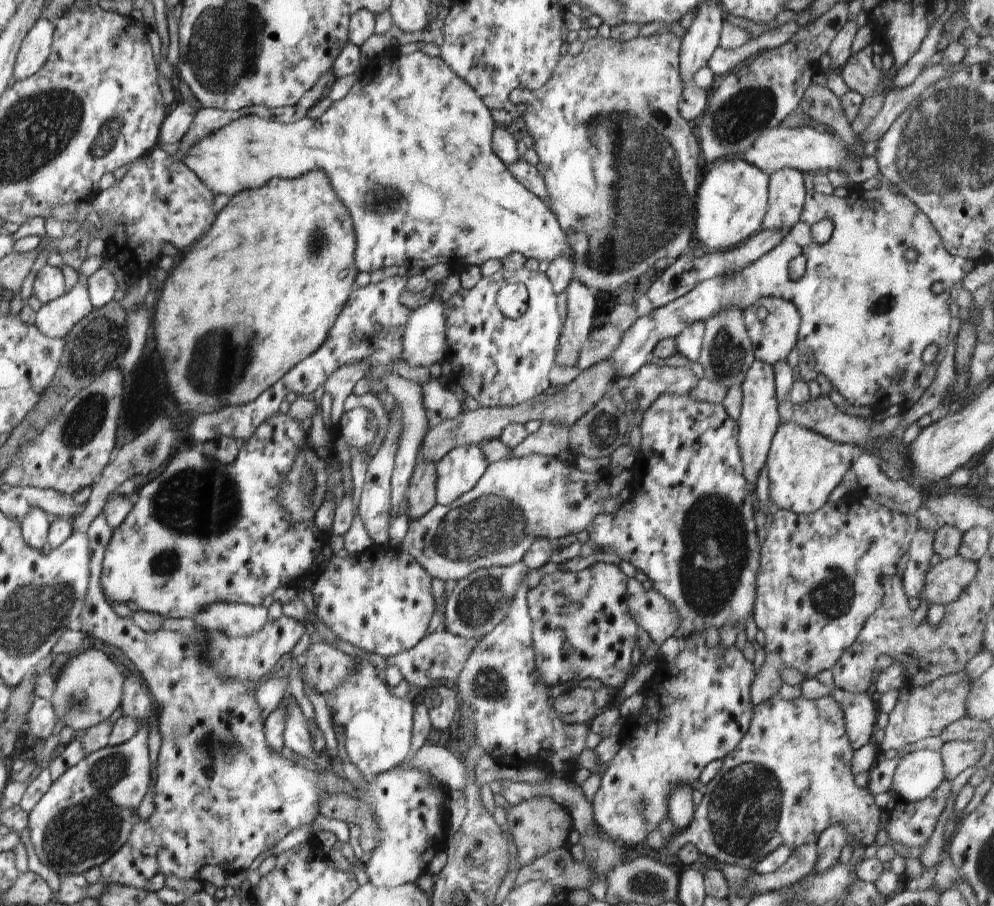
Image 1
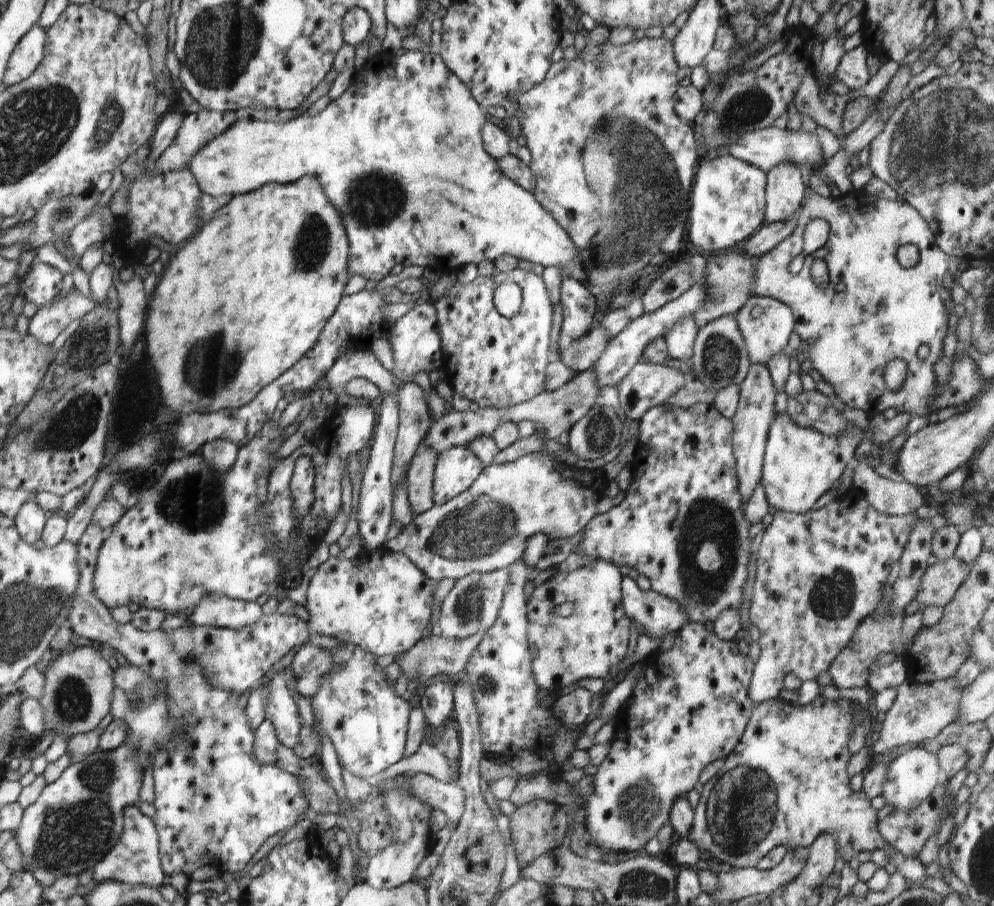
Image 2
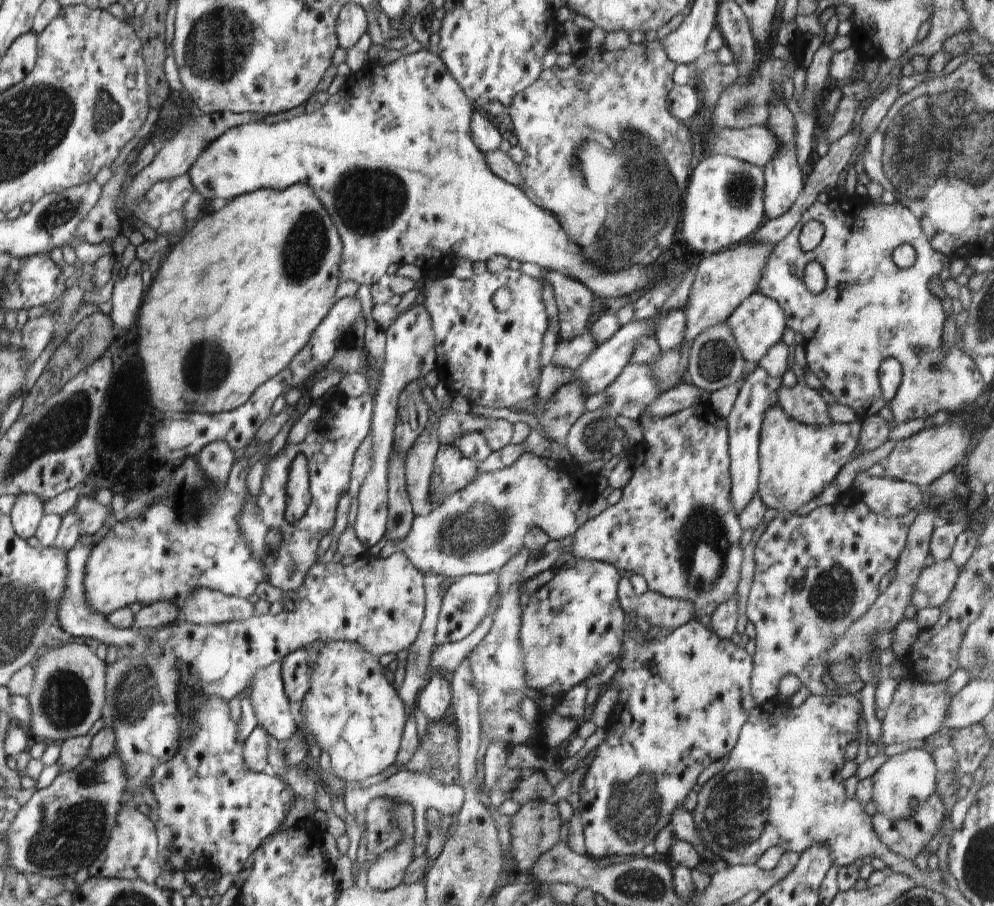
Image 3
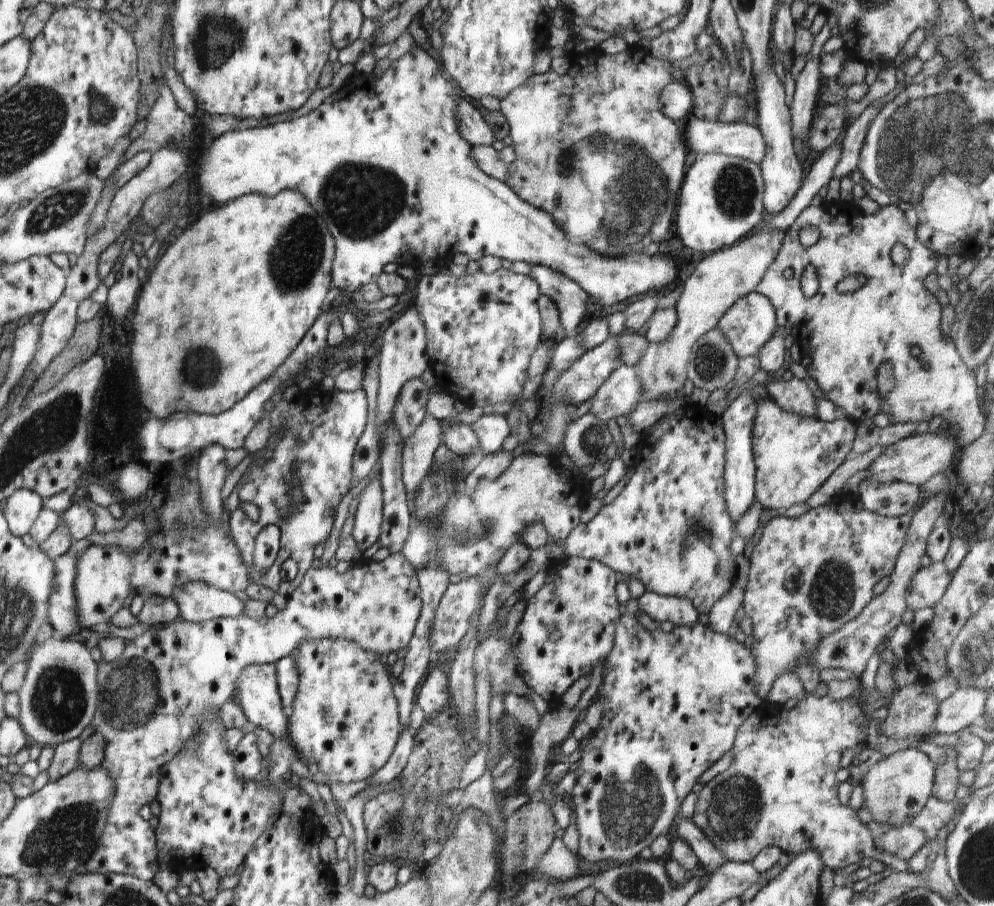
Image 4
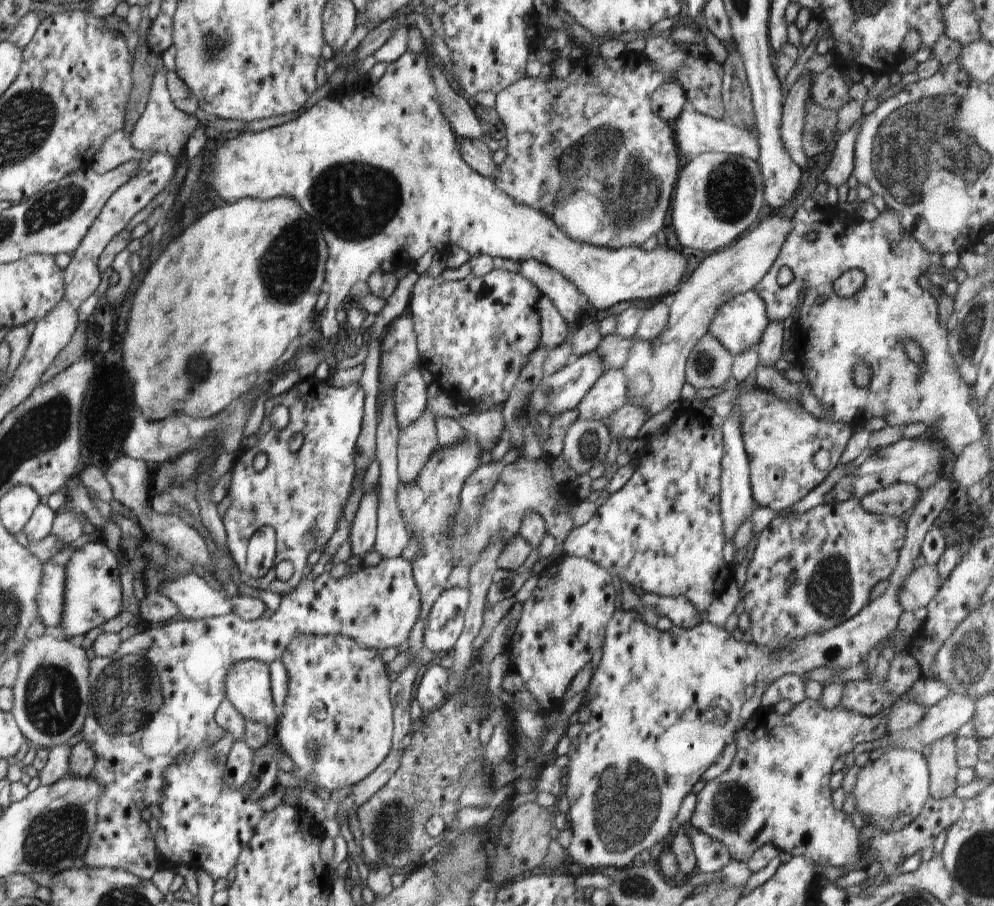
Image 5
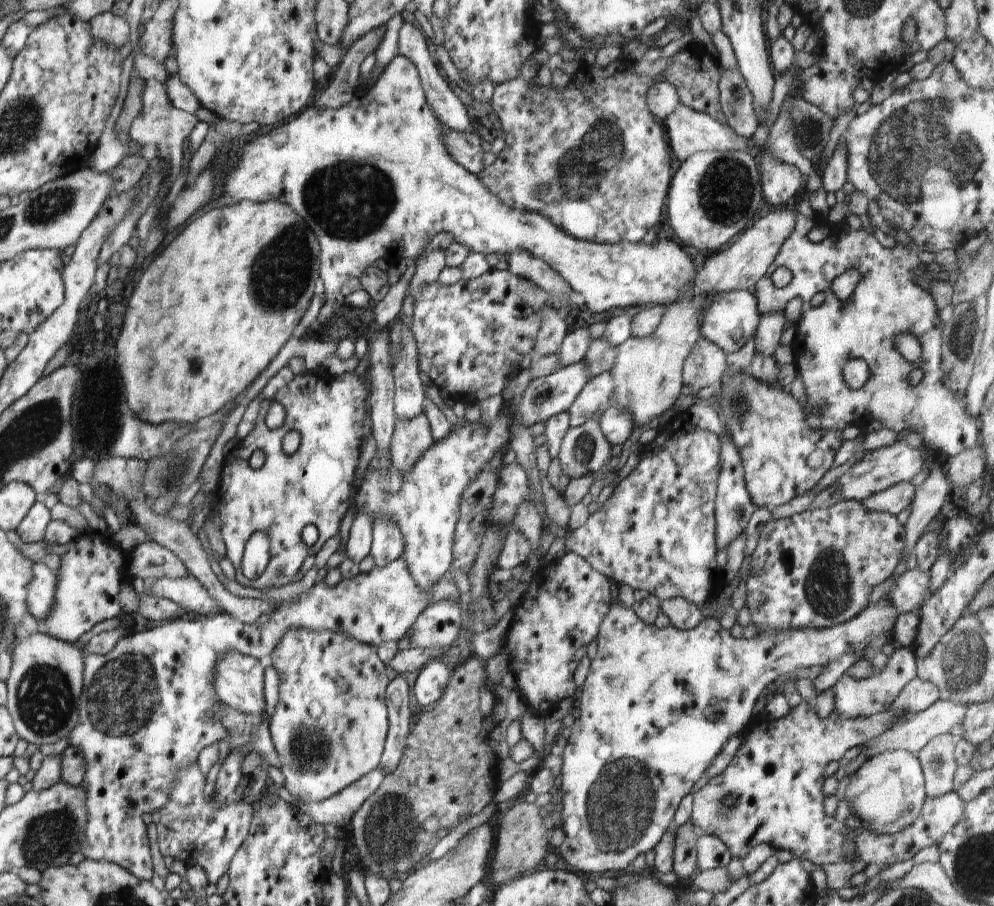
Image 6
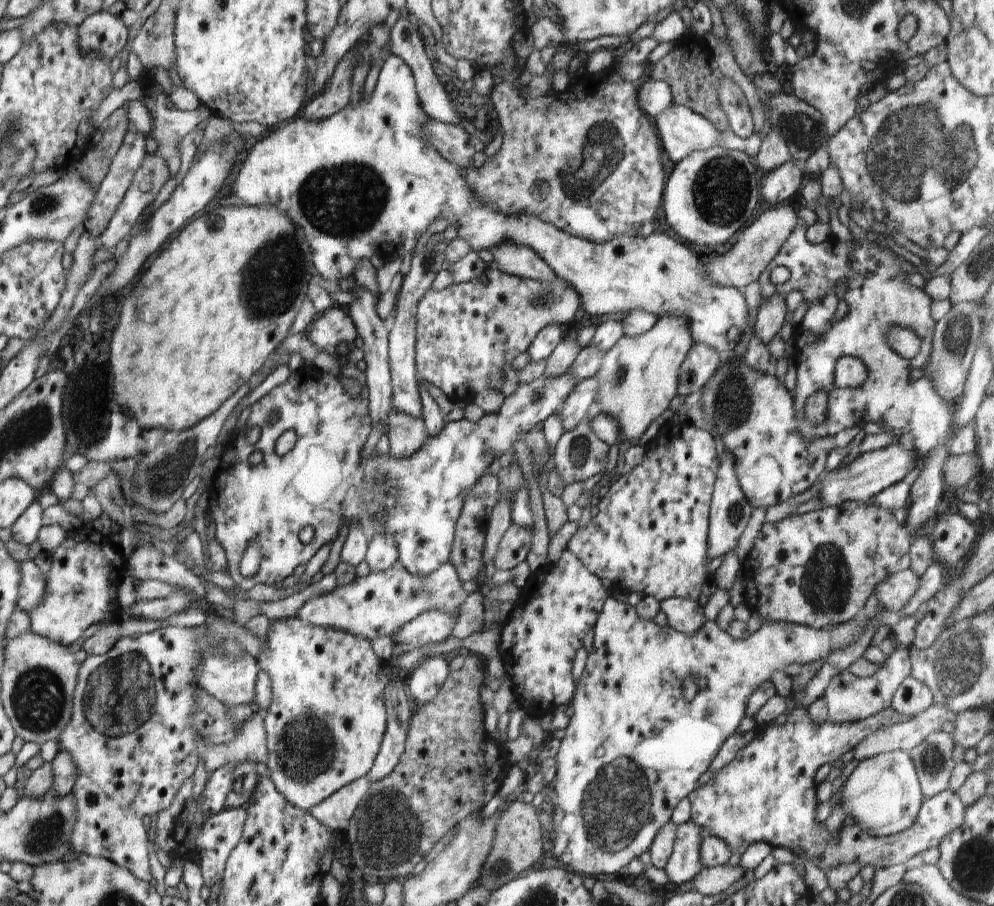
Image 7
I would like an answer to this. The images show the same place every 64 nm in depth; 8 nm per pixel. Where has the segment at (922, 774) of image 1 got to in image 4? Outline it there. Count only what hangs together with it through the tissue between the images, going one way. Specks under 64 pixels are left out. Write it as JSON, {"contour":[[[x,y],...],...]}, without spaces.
{"contour":[[[915,746],[882,757],[869,767],[866,776],[861,780],[864,806],[870,810],[873,820],[888,826],[897,826],[912,820],[920,814],[932,795],[934,776],[936,768],[930,762],[930,758]]]}

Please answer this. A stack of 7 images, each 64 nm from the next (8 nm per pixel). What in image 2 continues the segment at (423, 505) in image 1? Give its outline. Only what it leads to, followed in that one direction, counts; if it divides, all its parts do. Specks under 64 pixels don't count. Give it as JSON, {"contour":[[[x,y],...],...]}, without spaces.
{"contour":[[[423,440],[416,456],[412,458],[412,462],[406,470],[406,493],[410,510],[412,510],[414,516],[424,514],[434,506],[432,494],[434,494],[436,462],[436,452],[432,448],[428,448]]]}

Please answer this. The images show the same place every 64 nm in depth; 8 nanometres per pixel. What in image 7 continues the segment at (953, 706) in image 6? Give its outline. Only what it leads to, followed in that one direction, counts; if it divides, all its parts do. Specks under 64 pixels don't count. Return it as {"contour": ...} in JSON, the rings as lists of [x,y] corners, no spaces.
{"contour":[[[932,705],[925,712],[912,717],[908,722],[882,726],[876,733],[870,734],[853,749],[854,759],[862,761],[881,753],[900,750],[909,753],[920,745],[926,735],[941,729],[945,721],[953,720],[956,713],[940,705]]]}

